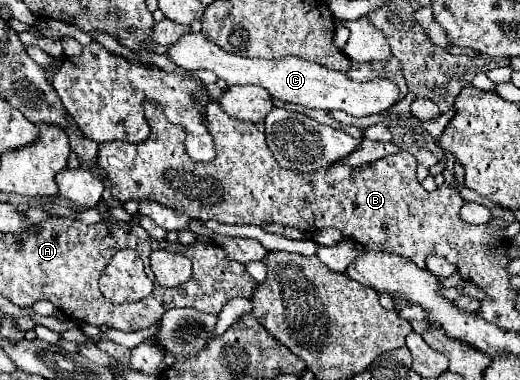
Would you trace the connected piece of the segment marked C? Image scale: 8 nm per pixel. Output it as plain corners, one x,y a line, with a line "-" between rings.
187,32
179,36
177,42
167,46
167,58
183,68
183,70
211,70
217,74
217,78
225,80
229,86
261,86
269,90
273,98
279,98
283,102
291,104
301,104
307,108
321,108
321,110
343,110
351,116
371,116
389,110
397,96
399,90
393,82
389,80
375,80
375,82
355,82
347,78
341,72
333,72
327,66
319,66
315,62
297,58
297,56
287,56
281,60
265,60
265,58
245,58
237,54
229,54
217,44
213,44
205,34
197,32

